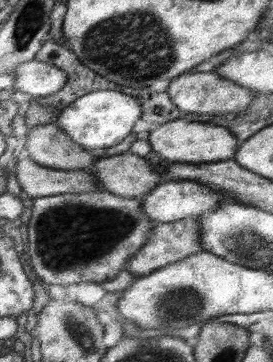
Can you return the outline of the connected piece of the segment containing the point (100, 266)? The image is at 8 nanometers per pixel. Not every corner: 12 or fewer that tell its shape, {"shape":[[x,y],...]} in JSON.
{"shape":[[97,189],[34,198],[29,263],[48,284],[104,282],[155,222]]}

